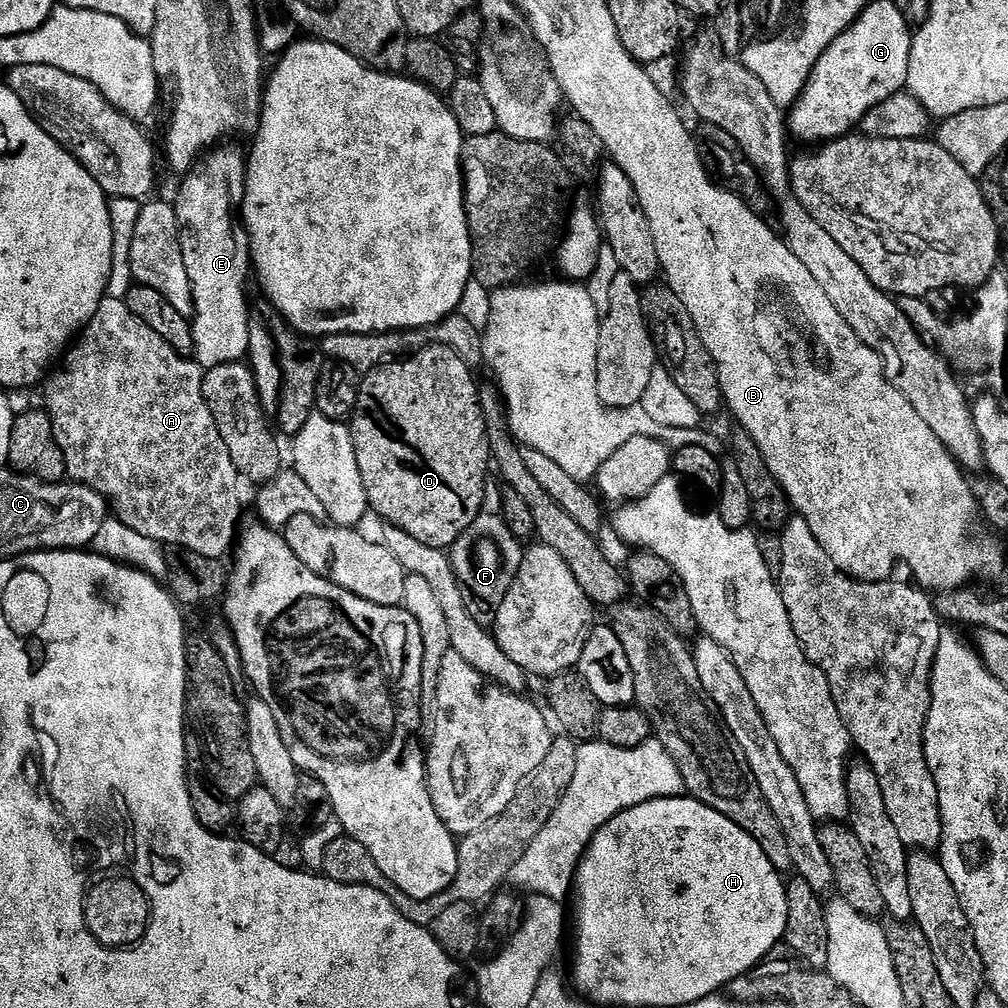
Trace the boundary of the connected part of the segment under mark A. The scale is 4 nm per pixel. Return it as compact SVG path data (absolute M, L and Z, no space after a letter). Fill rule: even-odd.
M105 298L98 306L92 321L84 327L84 331L80 333L75 343L67 349L62 363L51 373L42 404L50 422L53 423L54 438L57 439L58 446L65 455L67 475L75 483L84 484L90 490L102 494L108 501L111 511L122 522L126 522L130 530L138 530L138 534L146 534L146 538L154 538L159 544L165 546L194 550L194 554L220 560L227 552L229 555L233 551L238 540L238 529L241 527L240 484L242 485L242 477L234 466L234 458L230 458L230 450L226 450L226 442L222 442L222 434L214 422L214 414L210 414L210 406L204 397L204 373L205 369L201 368L195 359L178 355L170 346L166 346L166 342L162 342L162 338L158 338L158 334L154 334L154 330L150 330L150 326L146 326L146 322L134 318L134 314L130 314L125 301Z

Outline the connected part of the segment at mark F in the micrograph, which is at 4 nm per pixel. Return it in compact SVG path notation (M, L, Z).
M481 514L478 519L456 539L450 549L452 569L460 583L462 598L466 598L466 610L474 622L491 626L496 620L496 611L502 606L518 570L522 566L525 549L507 548L504 540L513 539L512 531L504 525L503 515Z

